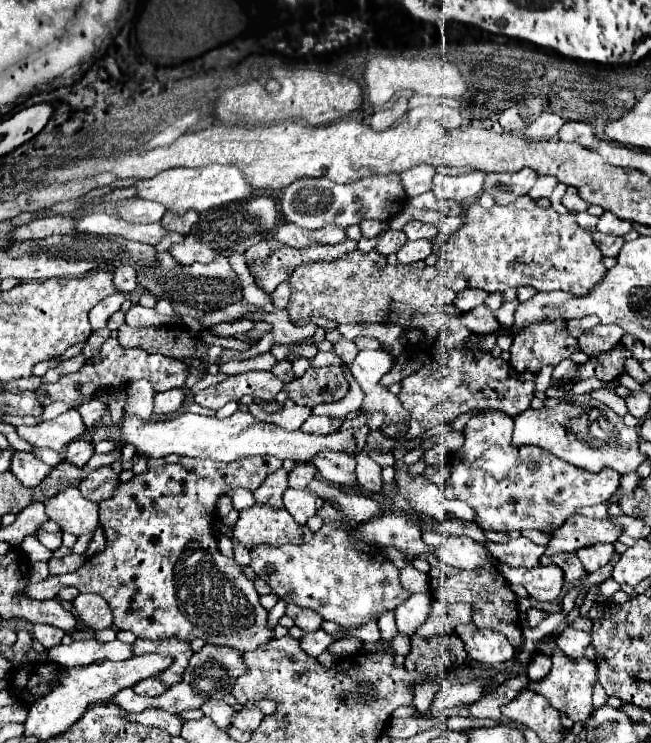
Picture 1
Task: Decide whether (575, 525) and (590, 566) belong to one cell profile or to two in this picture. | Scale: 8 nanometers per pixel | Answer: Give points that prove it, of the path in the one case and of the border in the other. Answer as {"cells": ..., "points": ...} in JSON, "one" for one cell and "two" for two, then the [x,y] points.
{"cells":"two","points":[[576,553],[577,551],[584,549],[585,547],[600,545],[601,543],[610,543],[614,545]]}

